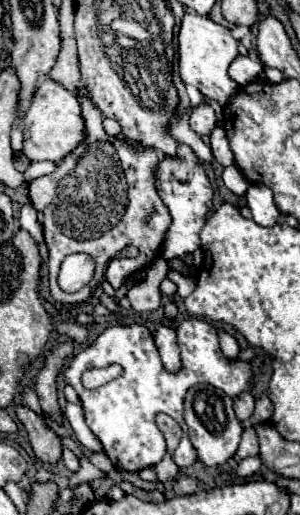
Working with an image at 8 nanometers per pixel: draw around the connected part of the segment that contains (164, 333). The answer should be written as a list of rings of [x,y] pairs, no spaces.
[[[164,324],[156,332],[156,348],[162,356],[162,364],[168,372],[178,372],[182,368],[180,348],[176,344],[176,332],[170,324]]]

